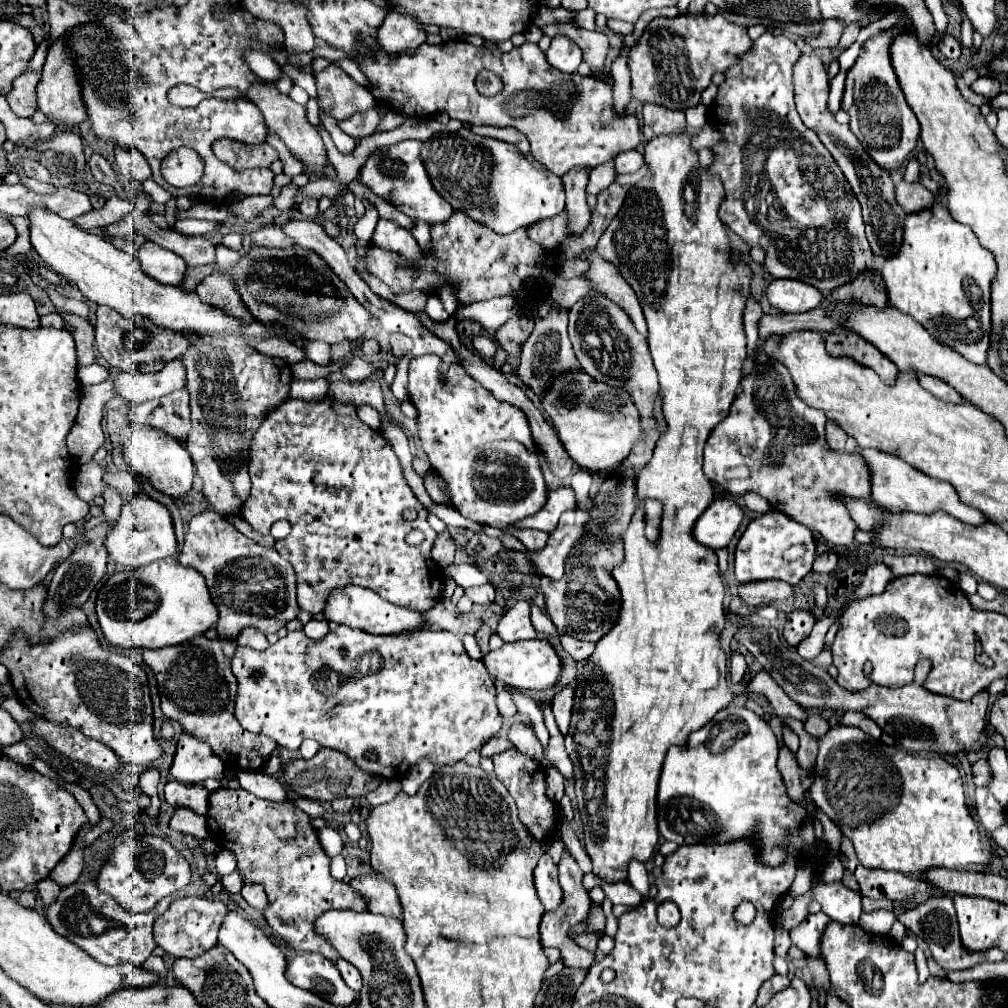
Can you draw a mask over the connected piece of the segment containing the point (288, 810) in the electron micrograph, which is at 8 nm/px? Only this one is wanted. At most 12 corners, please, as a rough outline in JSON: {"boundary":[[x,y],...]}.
{"boundary":[[245,790],[209,794],[211,838],[261,884],[291,948],[337,952],[327,910],[367,910],[329,874],[311,818]]}

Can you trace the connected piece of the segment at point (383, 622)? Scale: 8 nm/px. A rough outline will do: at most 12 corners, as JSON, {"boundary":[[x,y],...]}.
{"boundary":[[361,586],[335,590],[325,618],[369,634],[429,626]]}

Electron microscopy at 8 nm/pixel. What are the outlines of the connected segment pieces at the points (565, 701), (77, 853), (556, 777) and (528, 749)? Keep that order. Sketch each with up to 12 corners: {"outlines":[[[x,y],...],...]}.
{"outlines":[[[565,688],[553,700],[557,726],[567,734],[573,712],[573,688]],[[73,846],[49,876],[63,888],[83,870],[83,850]],[[547,768],[547,790],[553,802],[563,798],[563,776],[555,768]],[[515,724],[507,738],[519,752],[533,756],[537,762],[543,756],[543,746],[535,732]]]}

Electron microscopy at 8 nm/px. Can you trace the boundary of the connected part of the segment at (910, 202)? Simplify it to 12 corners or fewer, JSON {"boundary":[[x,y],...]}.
{"boundary":[[901,180],[895,186],[897,204],[917,212],[935,204],[921,182]]}

